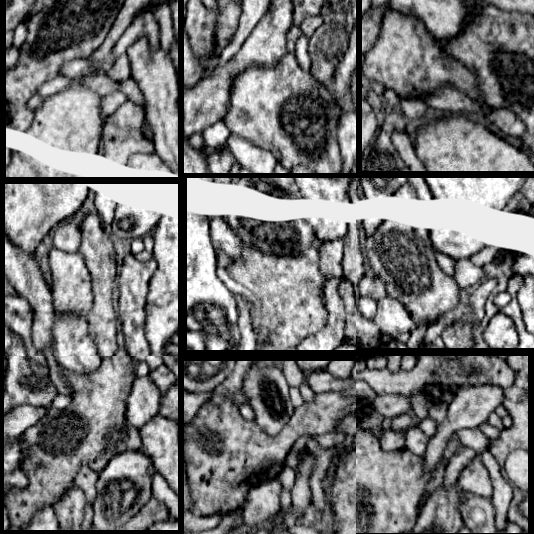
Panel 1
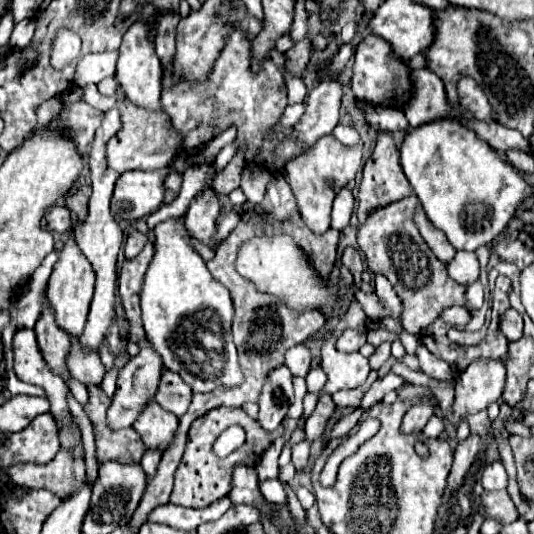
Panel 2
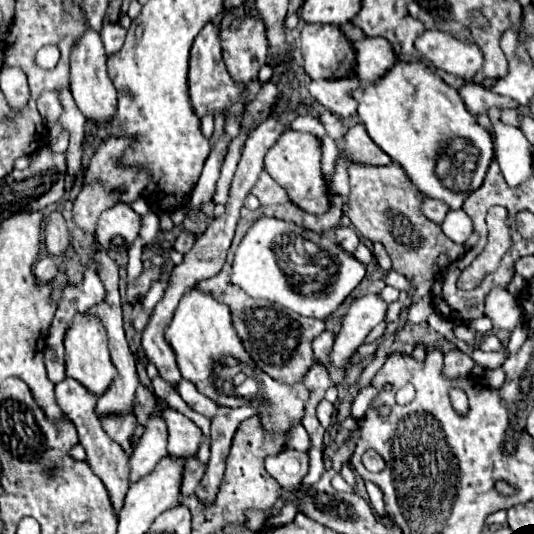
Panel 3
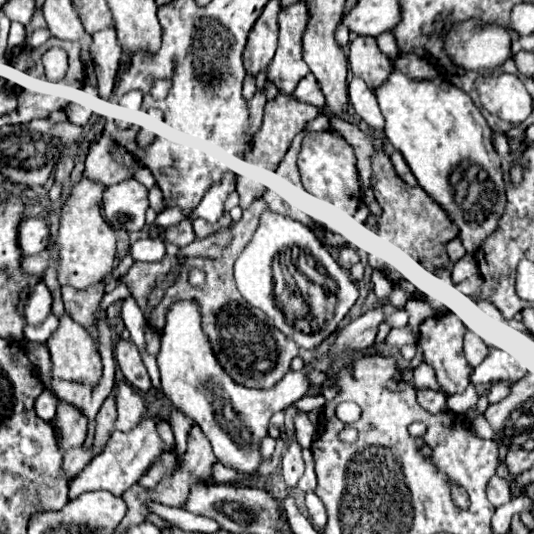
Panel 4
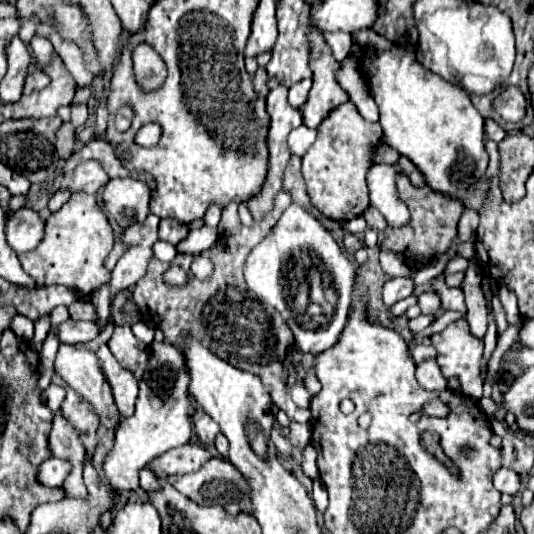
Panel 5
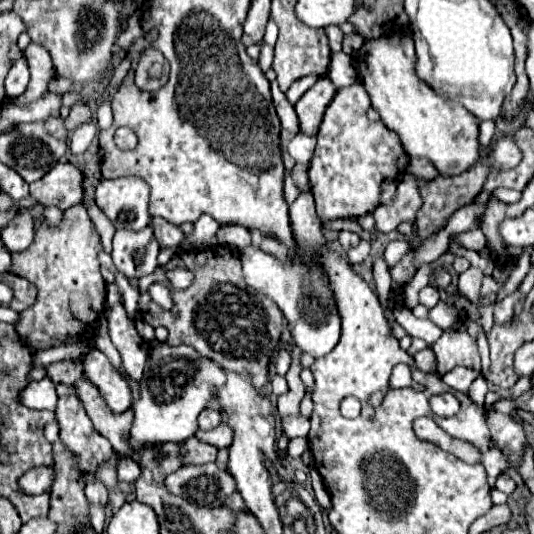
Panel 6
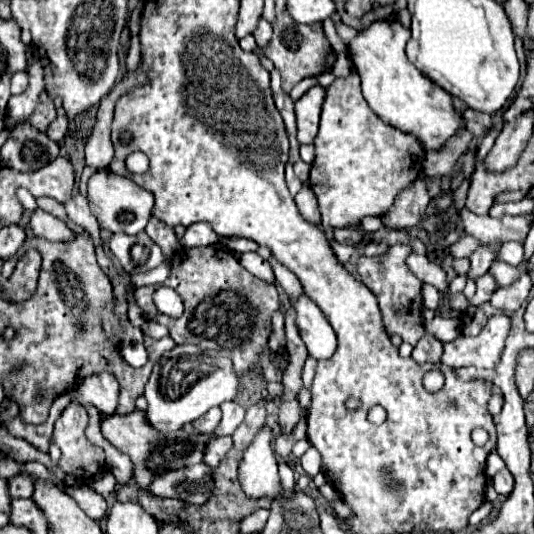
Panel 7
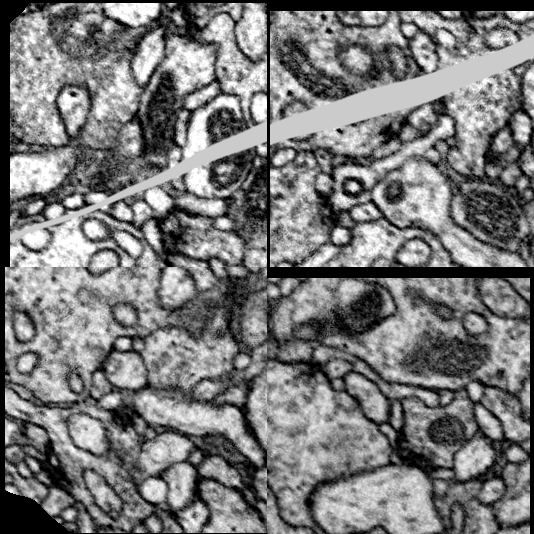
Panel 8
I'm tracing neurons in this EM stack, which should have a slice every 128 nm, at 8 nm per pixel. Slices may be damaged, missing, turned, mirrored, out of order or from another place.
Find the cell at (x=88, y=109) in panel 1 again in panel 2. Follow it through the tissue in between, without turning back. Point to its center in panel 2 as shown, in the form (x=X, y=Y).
(x=45, y=167)

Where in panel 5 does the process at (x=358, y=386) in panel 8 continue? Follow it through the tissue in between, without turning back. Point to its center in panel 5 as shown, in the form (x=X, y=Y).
(x=326, y=95)

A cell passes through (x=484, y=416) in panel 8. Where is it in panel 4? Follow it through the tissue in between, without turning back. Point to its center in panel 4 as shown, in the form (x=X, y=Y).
(x=256, y=104)

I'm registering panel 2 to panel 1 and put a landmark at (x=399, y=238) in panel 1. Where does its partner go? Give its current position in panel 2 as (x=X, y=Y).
(x=402, y=234)

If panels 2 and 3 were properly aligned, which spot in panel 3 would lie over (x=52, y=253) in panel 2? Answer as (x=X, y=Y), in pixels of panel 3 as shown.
(x=54, y=301)

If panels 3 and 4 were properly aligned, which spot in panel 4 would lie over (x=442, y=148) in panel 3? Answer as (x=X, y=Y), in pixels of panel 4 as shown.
(x=465, y=187)

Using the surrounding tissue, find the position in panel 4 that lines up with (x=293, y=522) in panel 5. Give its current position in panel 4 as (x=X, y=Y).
(x=288, y=532)

